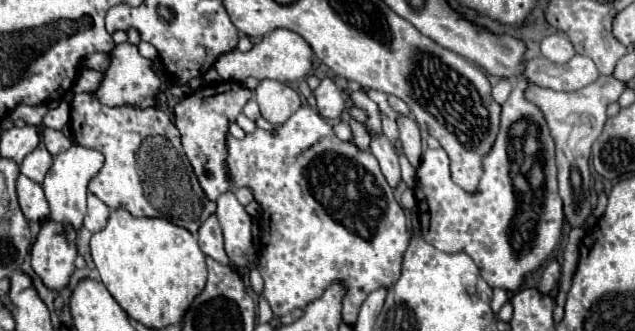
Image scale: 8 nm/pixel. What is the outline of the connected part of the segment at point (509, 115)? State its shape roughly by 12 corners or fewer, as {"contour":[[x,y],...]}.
{"contour":[[585,55],[531,59],[475,193],[445,149],[415,181],[421,235],[517,291],[557,247],[555,147],[529,83],[579,91]]}

